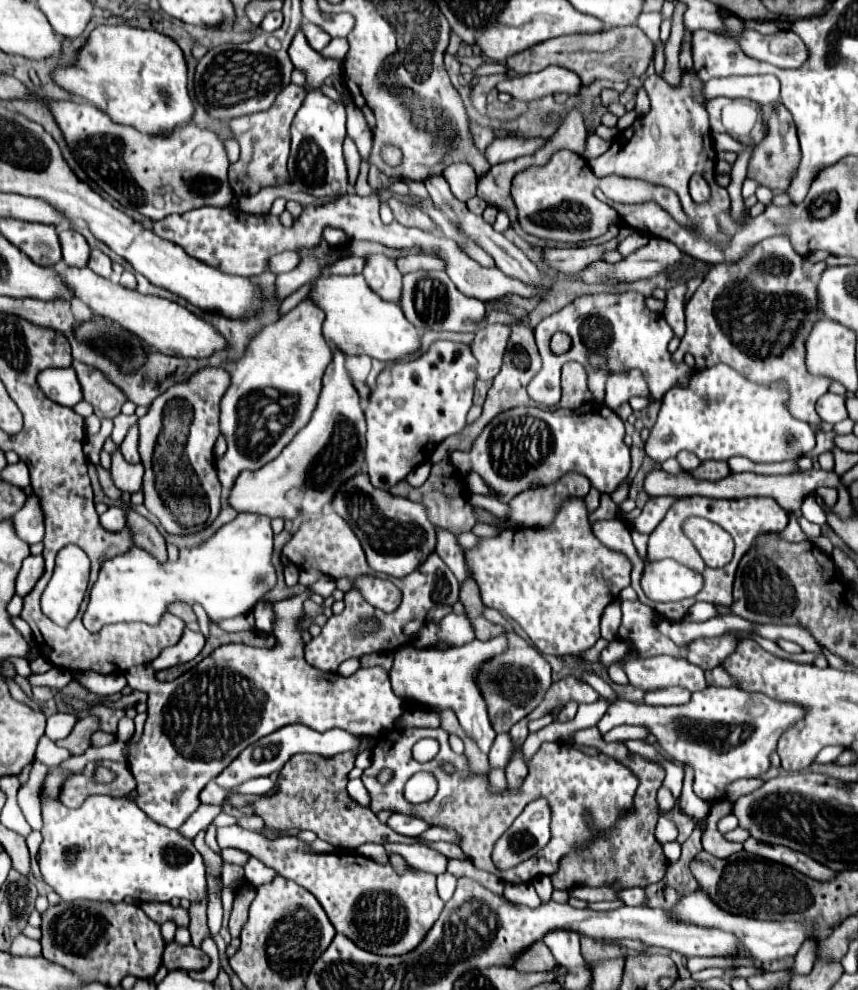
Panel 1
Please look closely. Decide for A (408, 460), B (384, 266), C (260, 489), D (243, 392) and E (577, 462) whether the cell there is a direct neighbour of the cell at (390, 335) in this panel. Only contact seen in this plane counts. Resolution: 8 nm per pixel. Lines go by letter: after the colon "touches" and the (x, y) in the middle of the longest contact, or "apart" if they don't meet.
A: touches (397, 360)
B: touches (376, 293)
C: touches (341, 352)
D: touches (322, 323)
E: apart

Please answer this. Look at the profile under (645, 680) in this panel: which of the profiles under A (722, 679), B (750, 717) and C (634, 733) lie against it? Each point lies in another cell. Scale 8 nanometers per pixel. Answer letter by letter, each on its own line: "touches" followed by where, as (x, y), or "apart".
A: touches (705, 678)
B: touches (700, 690)
C: apart

